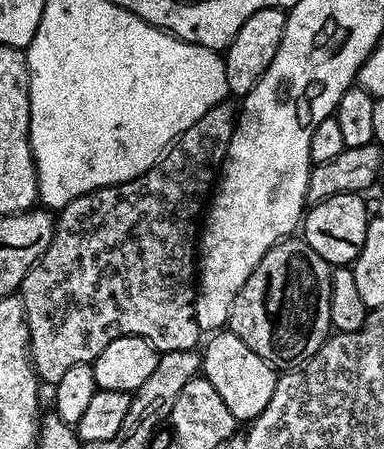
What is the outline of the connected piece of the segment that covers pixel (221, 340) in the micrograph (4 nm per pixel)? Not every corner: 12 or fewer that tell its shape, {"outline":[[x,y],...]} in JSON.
{"outline":[[234,331],[210,334],[200,374],[238,421],[257,419],[278,372]]}

